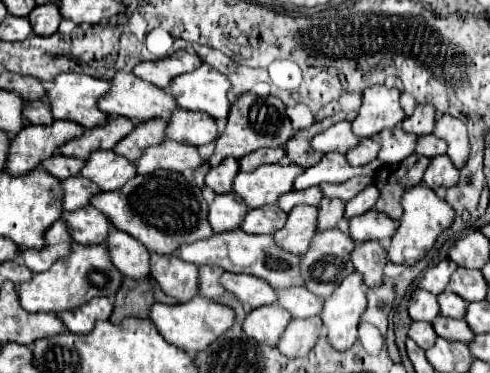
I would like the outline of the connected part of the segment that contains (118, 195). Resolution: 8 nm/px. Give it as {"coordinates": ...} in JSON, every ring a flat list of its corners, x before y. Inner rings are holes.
{"coordinates":[[157,171,151,175,137,175,123,189,99,193,91,201,93,207,103,211,111,223,141,241,149,251,161,255,173,255,181,245,199,241,213,235,207,221,207,201,201,189,183,173]]}

